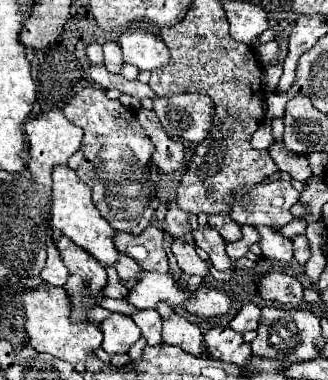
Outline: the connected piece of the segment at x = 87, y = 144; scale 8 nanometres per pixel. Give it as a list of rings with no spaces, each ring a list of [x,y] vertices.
[[[84,88],[64,108],[64,116],[84,130],[84,162],[76,170],[78,178],[92,188],[92,200],[114,230],[140,234],[152,222],[154,182],[150,180],[150,158],[154,144],[134,116],[136,112],[110,100],[100,88]]]

